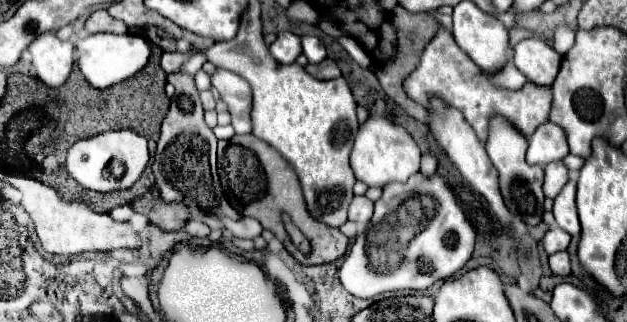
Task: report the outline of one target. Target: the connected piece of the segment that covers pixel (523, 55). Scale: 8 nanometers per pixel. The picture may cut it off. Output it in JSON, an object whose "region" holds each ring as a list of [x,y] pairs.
{"region":[[[527,38],[515,46],[513,64],[537,86],[549,86],[561,64],[561,56],[541,38]]]}

